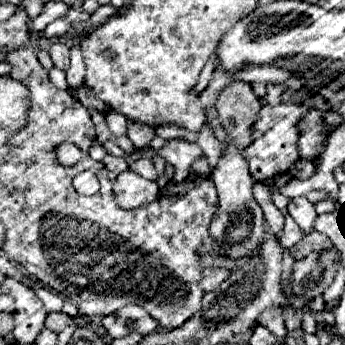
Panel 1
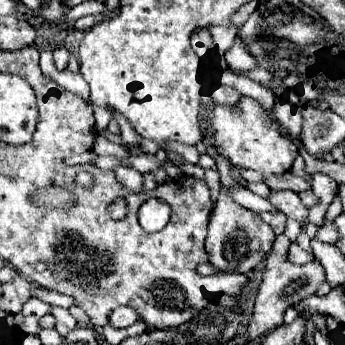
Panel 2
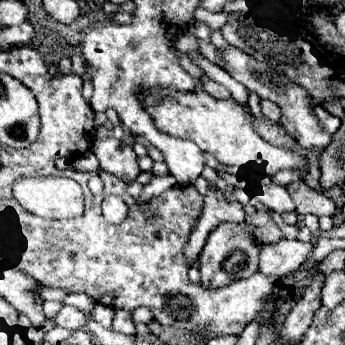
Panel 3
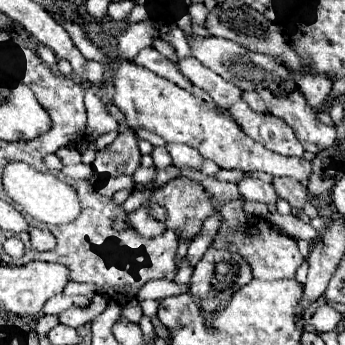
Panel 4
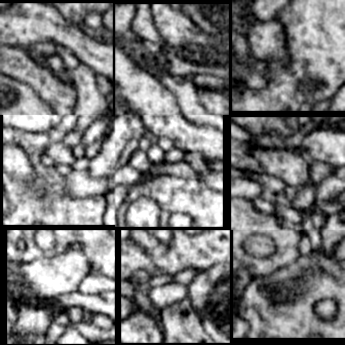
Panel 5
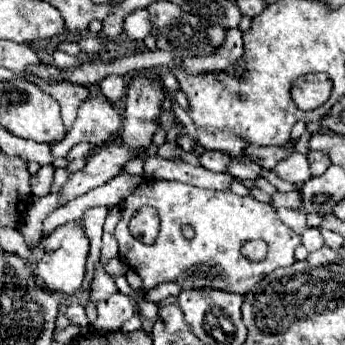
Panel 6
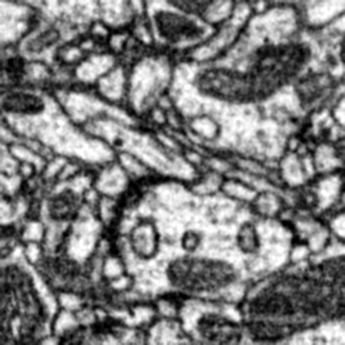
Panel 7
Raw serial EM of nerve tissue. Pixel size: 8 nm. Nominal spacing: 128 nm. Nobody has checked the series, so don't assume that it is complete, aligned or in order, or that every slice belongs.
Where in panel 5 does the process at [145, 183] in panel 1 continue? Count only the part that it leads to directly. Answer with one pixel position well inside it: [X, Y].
[121, 137]

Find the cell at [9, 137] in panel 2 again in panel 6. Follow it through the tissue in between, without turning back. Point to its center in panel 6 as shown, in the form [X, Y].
[30, 114]

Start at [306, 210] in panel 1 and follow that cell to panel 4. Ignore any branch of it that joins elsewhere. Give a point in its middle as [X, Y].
[252, 190]

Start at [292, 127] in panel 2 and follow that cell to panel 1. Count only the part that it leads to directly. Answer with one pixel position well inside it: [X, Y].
[311, 128]

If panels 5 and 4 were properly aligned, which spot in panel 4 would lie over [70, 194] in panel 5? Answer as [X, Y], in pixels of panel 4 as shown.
[68, 200]

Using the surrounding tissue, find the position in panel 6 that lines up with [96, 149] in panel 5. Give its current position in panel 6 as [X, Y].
[94, 155]

